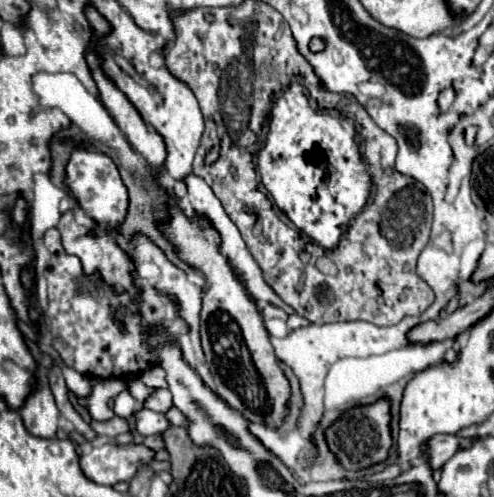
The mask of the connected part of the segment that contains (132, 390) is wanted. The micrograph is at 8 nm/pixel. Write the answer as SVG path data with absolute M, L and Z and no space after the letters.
M135 380L133 384L129 384L129 394L131 394L139 404L143 404L153 392L155 392L155 388L145 386L141 380Z

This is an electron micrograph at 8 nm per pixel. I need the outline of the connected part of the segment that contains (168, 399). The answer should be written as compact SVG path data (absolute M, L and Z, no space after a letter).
M157 390L143 406L149 408L149 410L155 410L155 412L165 414L173 406L173 396L171 396L169 390Z

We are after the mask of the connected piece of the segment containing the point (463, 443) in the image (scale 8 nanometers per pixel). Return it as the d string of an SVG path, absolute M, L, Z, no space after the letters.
M437 434L429 440L429 454L425 456L431 462L431 468L437 470L441 468L459 448L469 448L469 444L475 438L463 438L463 436L453 436L453 434Z

